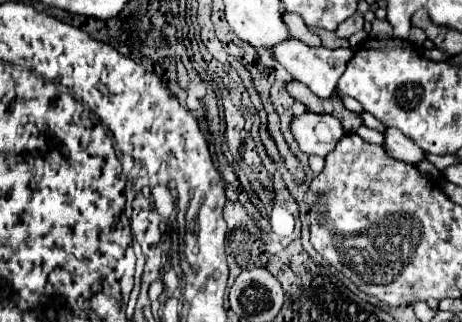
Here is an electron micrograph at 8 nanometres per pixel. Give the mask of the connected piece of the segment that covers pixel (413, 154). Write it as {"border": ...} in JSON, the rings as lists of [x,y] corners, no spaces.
{"border":[[[385,129],[383,133],[383,149],[387,149],[387,153],[391,153],[391,157],[407,161],[411,165],[419,163],[423,159],[423,151],[411,141],[407,139],[399,129]]]}

